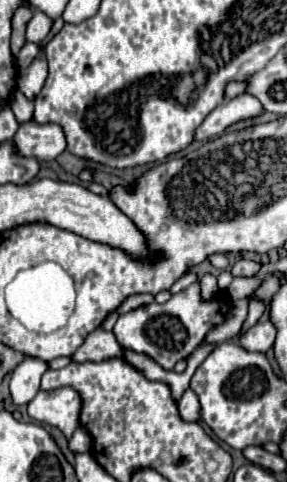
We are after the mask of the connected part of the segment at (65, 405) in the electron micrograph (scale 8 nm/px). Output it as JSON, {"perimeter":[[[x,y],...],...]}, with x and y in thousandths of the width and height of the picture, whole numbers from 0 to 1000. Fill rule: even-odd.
{"perimeter":[[[216,803],[188,811],[139,811],[118,832],[98,836],[98,861],[139,878],[202,886],[230,911],[279,886],[286,824],[265,807]]]}

